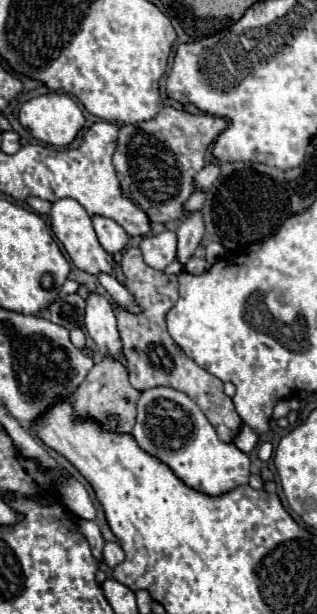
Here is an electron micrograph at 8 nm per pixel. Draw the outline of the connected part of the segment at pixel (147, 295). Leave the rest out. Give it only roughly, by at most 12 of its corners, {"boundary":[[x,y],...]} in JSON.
{"boundary":[[123,253],[141,313],[117,307],[131,385],[171,387],[201,407],[223,443],[243,425],[223,383],[171,339],[177,275]]}

